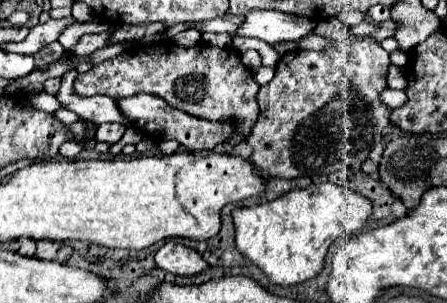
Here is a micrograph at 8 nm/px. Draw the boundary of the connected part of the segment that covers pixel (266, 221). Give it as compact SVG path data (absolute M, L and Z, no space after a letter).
M321 183L321 191L311 189L295 189L273 201L253 205L253 207L237 207L231 217L235 223L235 245L237 249L249 257L275 285L297 285L313 279L323 269L323 259L333 245L335 239L357 233L371 215L371 201L351 189L339 187L335 183Z

